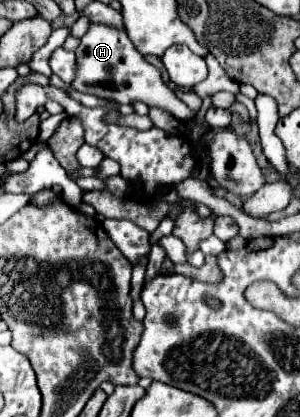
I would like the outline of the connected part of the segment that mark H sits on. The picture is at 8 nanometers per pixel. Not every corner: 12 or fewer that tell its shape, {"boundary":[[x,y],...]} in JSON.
{"boundary":[[91,23],[75,53],[73,89],[143,101],[175,119],[195,113],[131,45]]}

